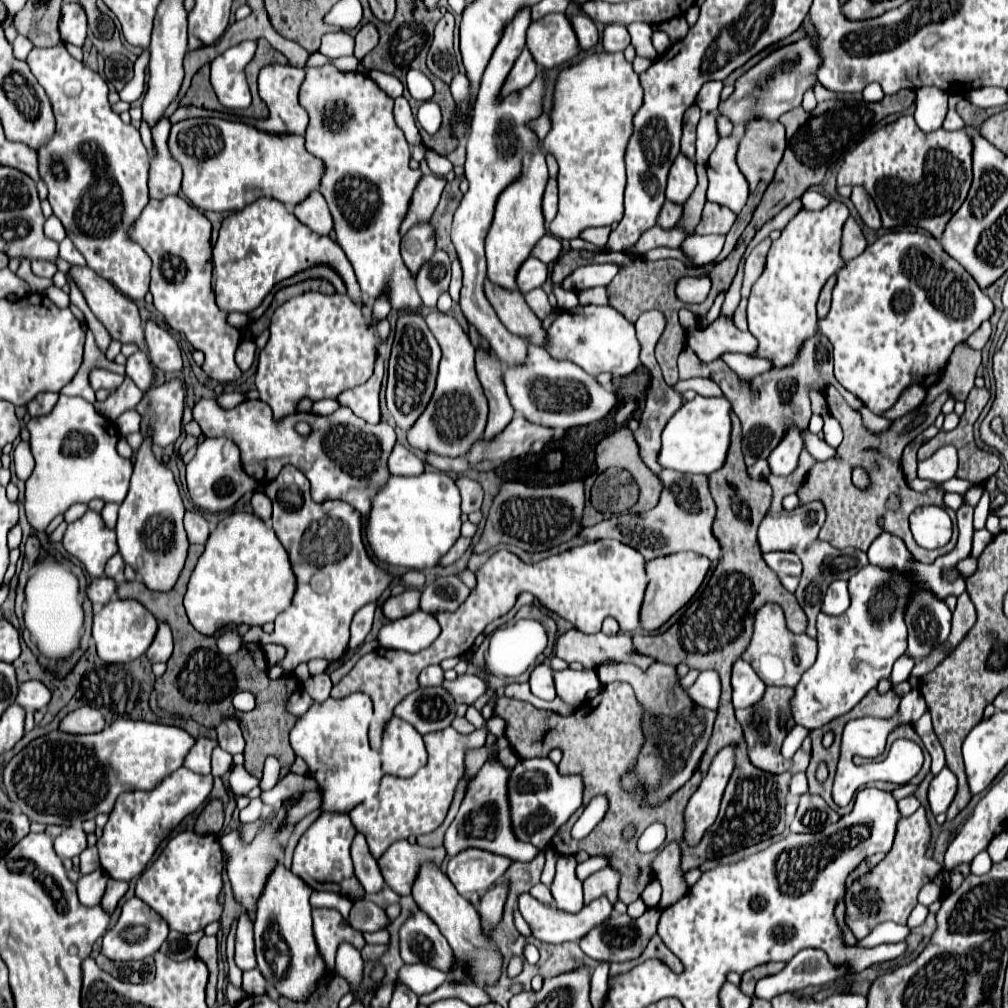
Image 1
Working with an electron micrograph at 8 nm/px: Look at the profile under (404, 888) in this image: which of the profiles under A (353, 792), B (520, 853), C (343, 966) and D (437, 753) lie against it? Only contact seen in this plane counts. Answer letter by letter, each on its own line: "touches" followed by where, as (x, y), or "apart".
A: apart
B: touches (446, 850)
C: apart
D: touches (390, 846)

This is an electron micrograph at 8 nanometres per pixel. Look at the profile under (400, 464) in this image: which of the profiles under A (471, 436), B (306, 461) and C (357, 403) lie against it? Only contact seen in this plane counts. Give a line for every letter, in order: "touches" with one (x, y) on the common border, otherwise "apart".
A: touches (414, 450)
B: touches (389, 457)
C: apart

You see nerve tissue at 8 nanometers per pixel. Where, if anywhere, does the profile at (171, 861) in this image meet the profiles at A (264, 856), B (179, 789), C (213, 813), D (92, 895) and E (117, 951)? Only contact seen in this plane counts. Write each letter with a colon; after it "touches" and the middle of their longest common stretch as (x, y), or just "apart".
A: touches (223, 853)
B: touches (154, 856)
C: touches (204, 834)
D: apart
E: touches (154, 910)

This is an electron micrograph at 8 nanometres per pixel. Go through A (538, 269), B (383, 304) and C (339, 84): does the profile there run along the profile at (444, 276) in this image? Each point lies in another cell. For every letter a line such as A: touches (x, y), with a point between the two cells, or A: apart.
A: apart
B: apart
C: touches (418, 292)

